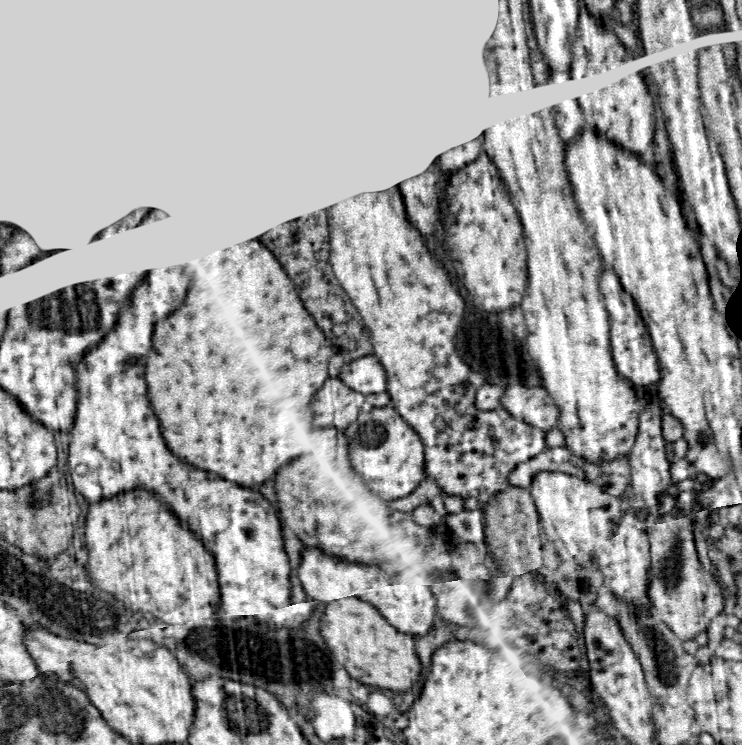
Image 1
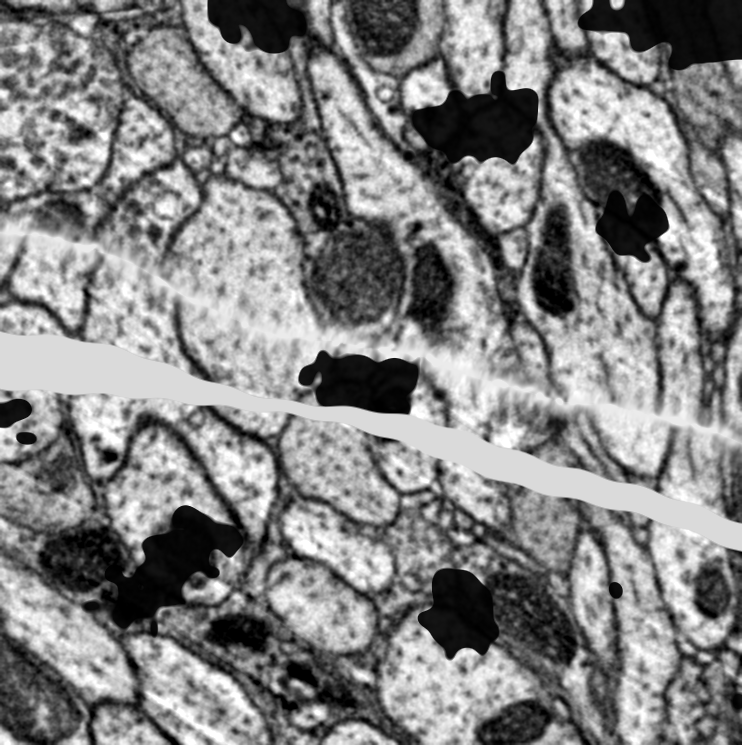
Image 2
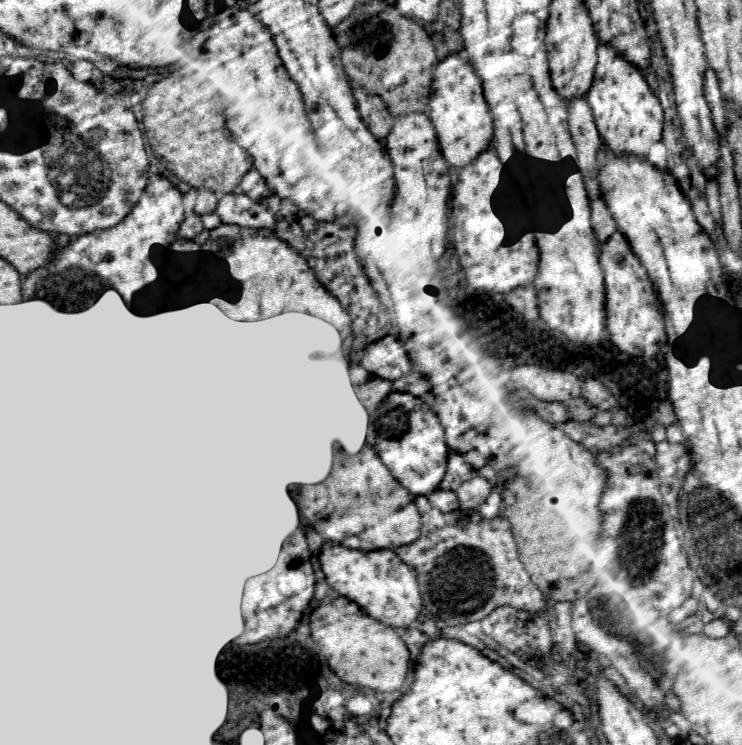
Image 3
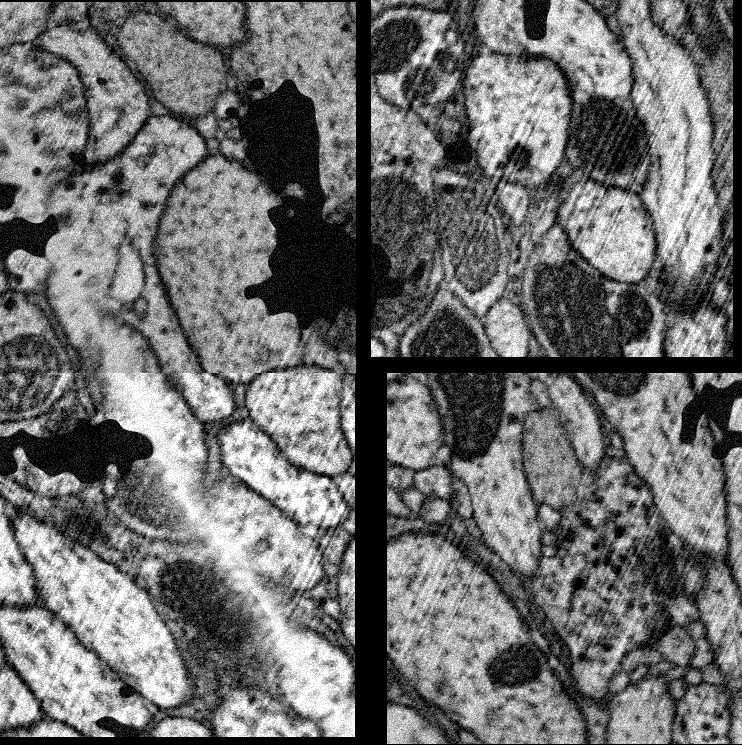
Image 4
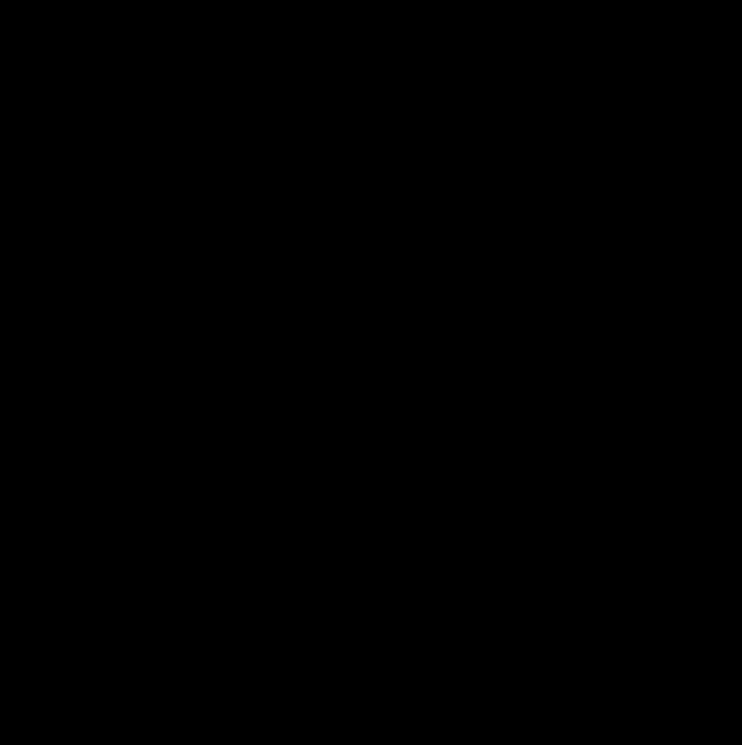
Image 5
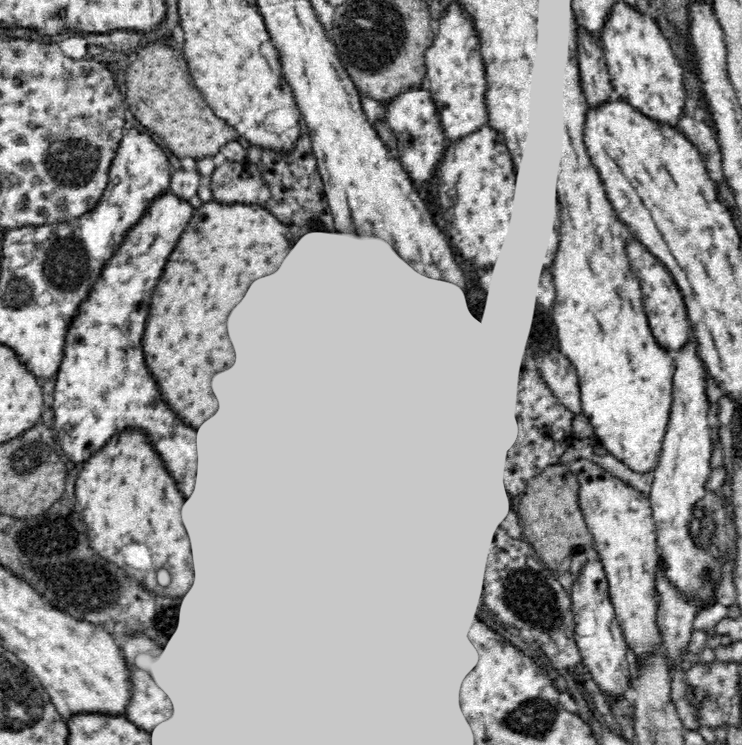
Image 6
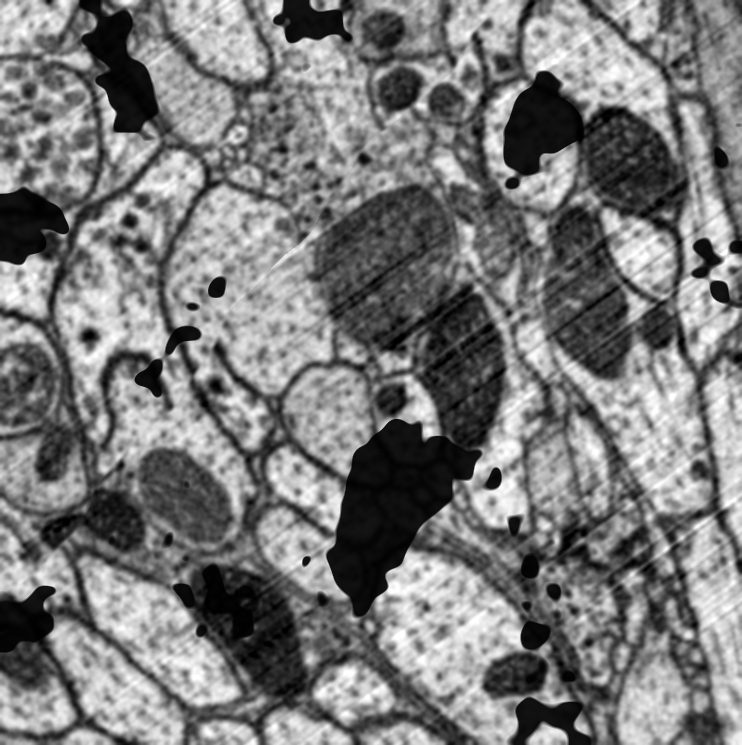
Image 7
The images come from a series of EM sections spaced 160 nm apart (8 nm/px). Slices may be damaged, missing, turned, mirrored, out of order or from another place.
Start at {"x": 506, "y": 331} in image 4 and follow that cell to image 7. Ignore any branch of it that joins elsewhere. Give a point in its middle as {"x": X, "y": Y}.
{"x": 534, "y": 343}

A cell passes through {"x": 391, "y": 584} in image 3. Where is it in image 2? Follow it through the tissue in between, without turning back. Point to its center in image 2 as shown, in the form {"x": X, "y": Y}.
{"x": 315, "y": 531}

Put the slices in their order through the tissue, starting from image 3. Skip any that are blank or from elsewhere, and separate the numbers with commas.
3, 1, 6, 2, 7, 4

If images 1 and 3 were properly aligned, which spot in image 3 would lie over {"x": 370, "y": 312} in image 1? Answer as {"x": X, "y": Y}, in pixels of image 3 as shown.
{"x": 391, "y": 296}

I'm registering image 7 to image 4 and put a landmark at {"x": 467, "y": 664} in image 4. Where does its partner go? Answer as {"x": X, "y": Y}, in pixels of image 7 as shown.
{"x": 468, "y": 661}

